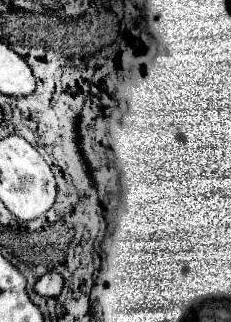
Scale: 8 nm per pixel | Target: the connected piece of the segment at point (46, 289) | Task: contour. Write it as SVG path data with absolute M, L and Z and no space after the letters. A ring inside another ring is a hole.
M48 272L42 278L38 278L38 282L34 286L34 292L40 294L40 296L46 296L46 298L50 298L50 296L56 298L62 290L62 284L64 284L64 280L58 272Z

